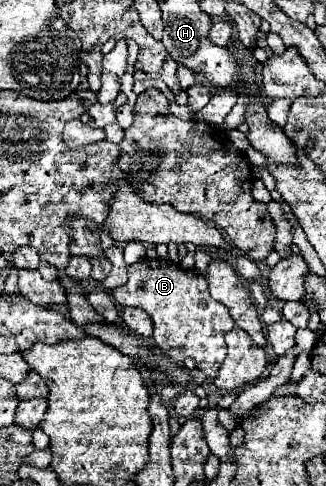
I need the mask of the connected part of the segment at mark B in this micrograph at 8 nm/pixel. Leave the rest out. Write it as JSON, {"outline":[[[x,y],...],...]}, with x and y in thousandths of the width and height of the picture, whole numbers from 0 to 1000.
{"outline":[[[445,531],[396,547],[396,576],[390,584],[347,597],[347,617],[371,634],[433,634],[463,650],[475,667],[469,700],[494,728],[549,749],[567,737],[592,737],[604,741],[604,757],[617,765],[647,778],[666,774],[666,761],[684,749],[696,724],[690,687],[715,679],[721,663],[702,650],[696,634],[647,613],[623,564],[561,556],[506,531],[500,547],[475,547],[475,535]]]}

